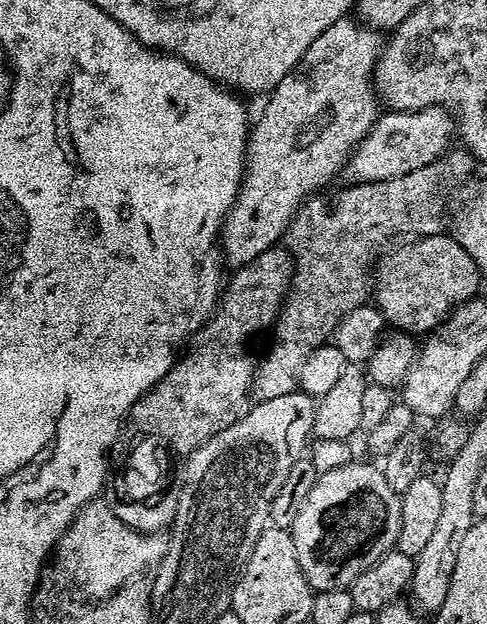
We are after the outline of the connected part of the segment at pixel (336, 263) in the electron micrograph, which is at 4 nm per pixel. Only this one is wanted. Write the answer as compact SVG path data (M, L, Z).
M442 158L423 166L419 170L411 170L411 174L403 174L399 178L391 178L383 182L367 182L345 186L345 189L330 204L324 204L321 198L308 201L289 223L287 248L295 257L295 271L291 283L291 291L286 295L285 302L278 312L272 325L273 345L269 353L256 365L253 374L252 395L257 400L279 398L282 394L298 391L299 377L303 362L311 358L316 348L320 348L332 337L337 323L351 310L362 307L371 296L371 269L375 261L382 255L388 240L396 236L401 238L420 238L435 236L442 231L441 212L437 207L441 204L441 187L445 179L454 172L461 176L465 172L465 164L457 160L452 164L449 158Z

